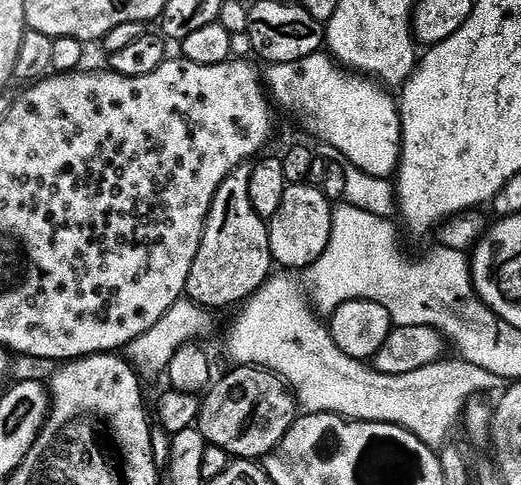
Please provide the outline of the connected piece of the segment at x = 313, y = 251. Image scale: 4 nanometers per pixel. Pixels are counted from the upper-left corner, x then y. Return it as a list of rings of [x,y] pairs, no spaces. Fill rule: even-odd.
[[[314,183],[292,184],[283,195],[277,214],[270,217],[271,258],[283,270],[299,270],[318,265],[319,259],[331,241],[333,230],[333,204],[327,201],[327,196]]]

